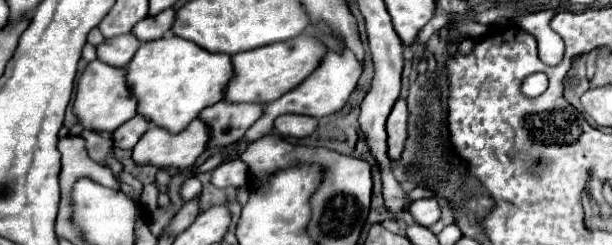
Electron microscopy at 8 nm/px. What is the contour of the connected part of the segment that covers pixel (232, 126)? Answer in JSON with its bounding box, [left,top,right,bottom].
[198,102,262,150]

